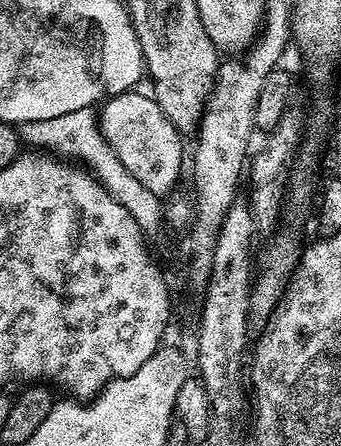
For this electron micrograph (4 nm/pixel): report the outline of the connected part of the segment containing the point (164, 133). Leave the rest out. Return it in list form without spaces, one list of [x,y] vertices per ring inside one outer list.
[[[139,92],[119,93],[102,102],[97,113],[99,131],[117,159],[121,159],[125,171],[133,175],[133,179],[137,179],[144,187],[149,187],[149,191],[167,195],[178,183],[179,172],[183,169],[183,145],[179,142],[178,133],[180,130],[176,122],[155,102],[154,96]]]

